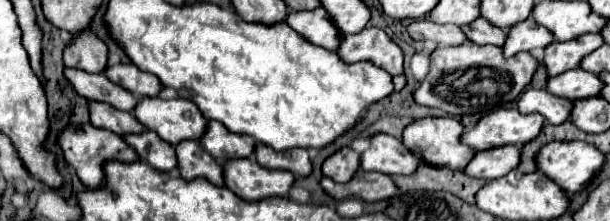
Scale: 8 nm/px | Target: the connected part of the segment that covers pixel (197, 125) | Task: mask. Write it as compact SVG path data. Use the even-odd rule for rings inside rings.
M142 97L134 109L134 117L170 145L200 139L208 125L200 109L188 99L166 101L160 97Z

